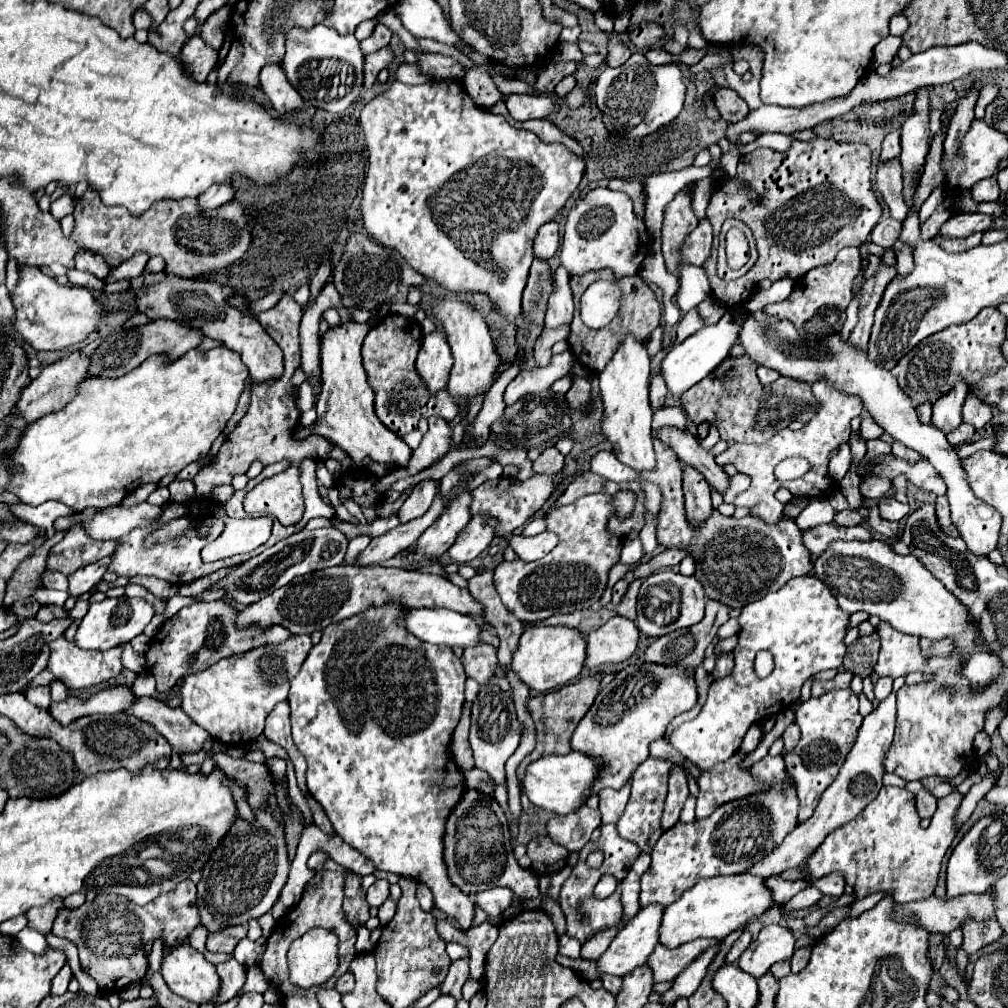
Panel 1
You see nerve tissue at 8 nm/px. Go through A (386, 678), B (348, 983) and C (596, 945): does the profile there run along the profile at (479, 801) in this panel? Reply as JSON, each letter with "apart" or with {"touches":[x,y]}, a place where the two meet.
{"A":{"touches":[443,855]},"B":"apart","C":"apart"}

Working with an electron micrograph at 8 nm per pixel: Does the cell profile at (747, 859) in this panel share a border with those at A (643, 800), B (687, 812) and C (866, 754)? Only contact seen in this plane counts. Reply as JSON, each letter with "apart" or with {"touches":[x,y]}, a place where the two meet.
{"A":{"touches":[656,842]},"B":{"touches":[687,822]},"C":{"touches":[772,849]}}

